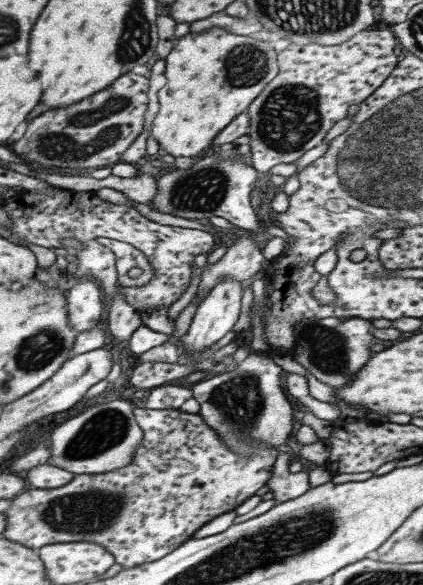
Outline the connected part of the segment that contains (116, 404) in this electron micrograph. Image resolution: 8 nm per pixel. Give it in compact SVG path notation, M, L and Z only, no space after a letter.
M113 395L105 400L88 405L78 416L69 416L50 434L50 454L47 464L76 475L111 472L130 460L131 452L139 446L141 427L133 418L135 402L125 401Z

